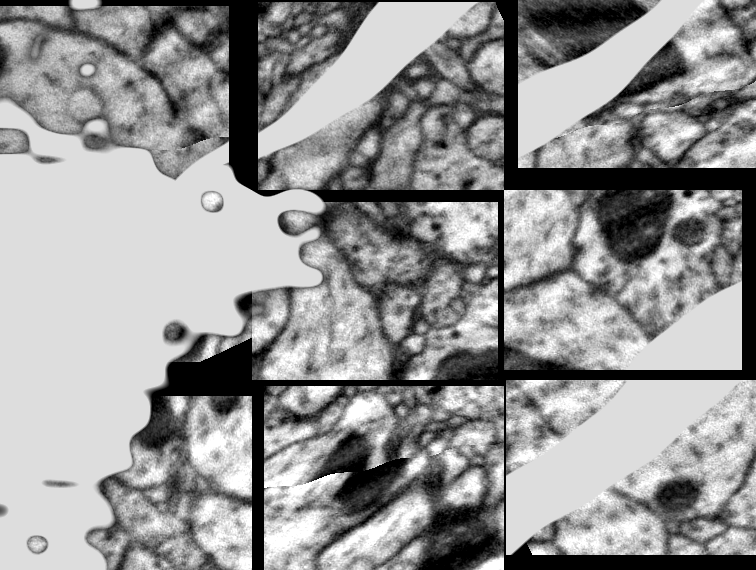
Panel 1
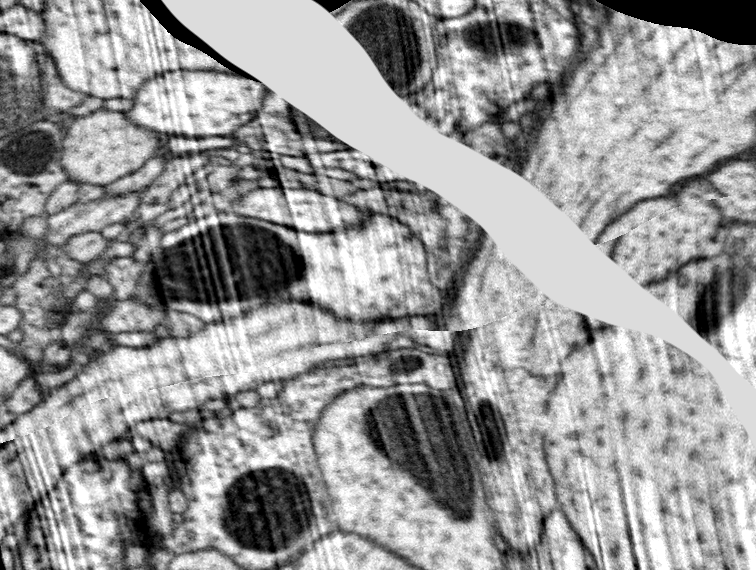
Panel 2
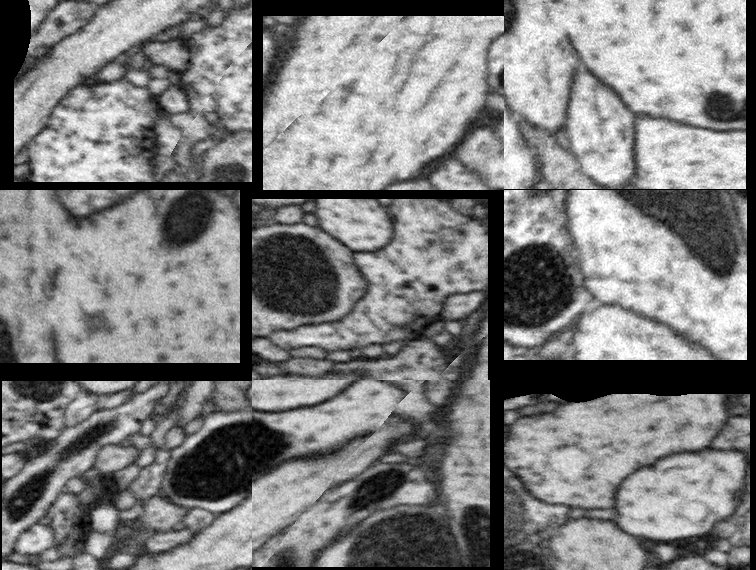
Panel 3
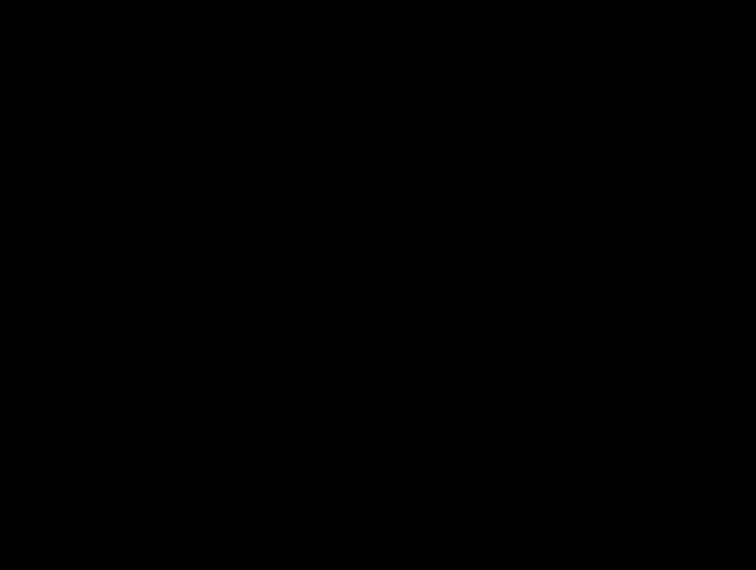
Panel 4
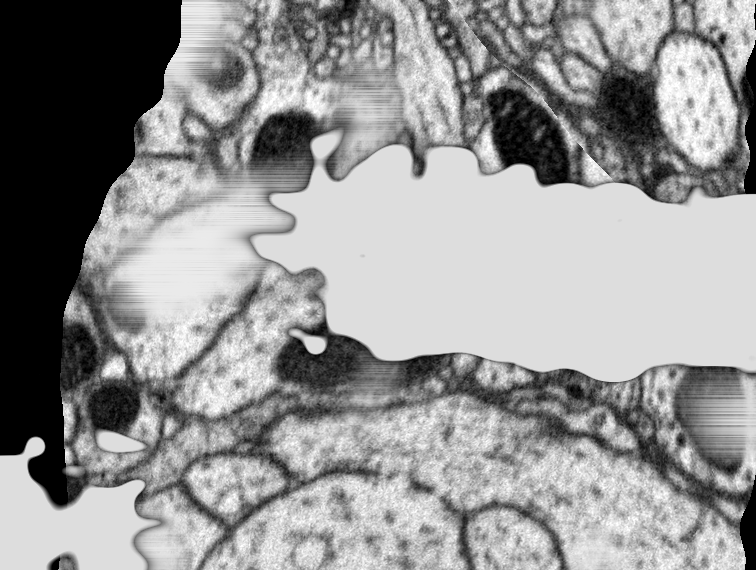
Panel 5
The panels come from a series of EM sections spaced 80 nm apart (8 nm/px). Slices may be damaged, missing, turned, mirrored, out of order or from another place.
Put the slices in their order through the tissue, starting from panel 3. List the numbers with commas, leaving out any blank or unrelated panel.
3, 2, 5, 1

